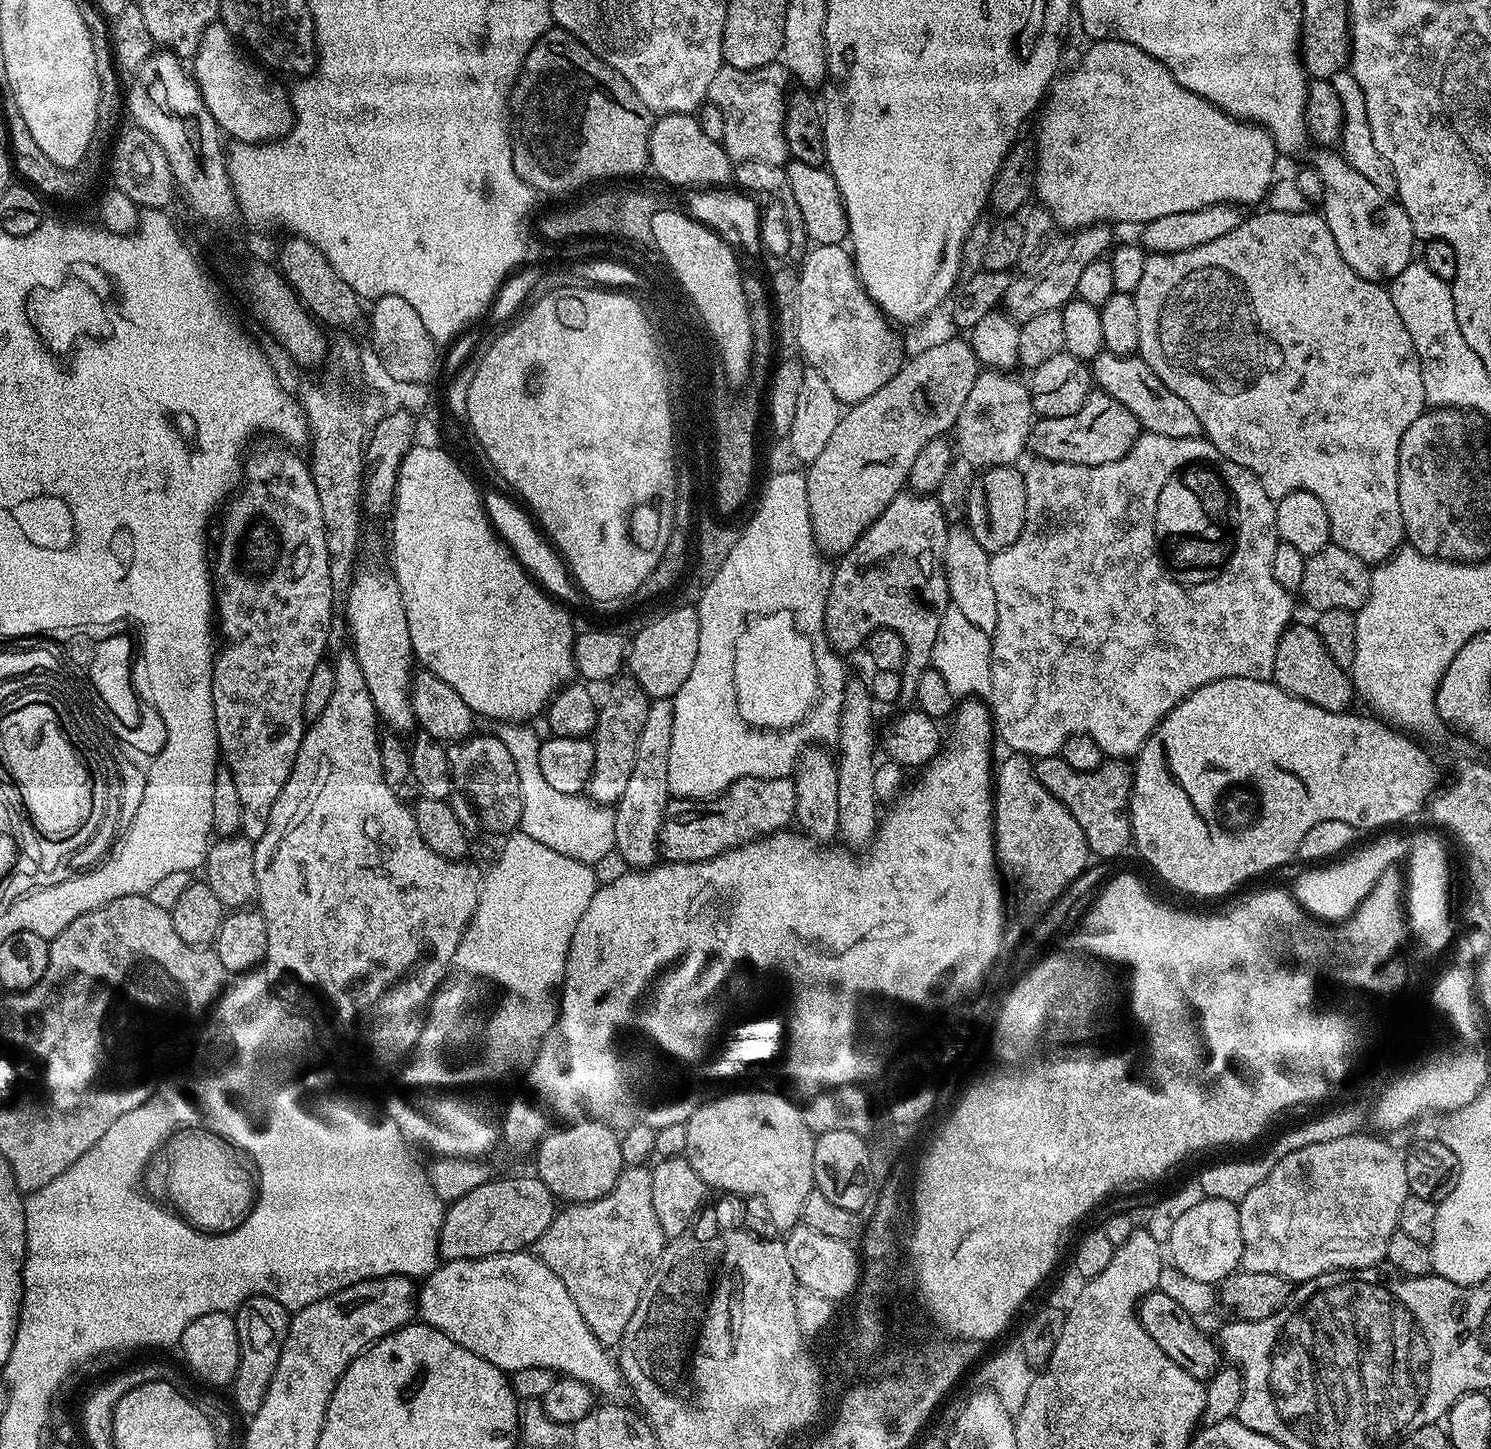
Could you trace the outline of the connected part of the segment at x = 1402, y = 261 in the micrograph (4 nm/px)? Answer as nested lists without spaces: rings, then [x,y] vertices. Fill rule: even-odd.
[[[1332,150],[1317,153],[1314,166],[1324,183],[1322,215],[1334,234],[1334,242],[1338,242],[1338,250],[1342,250],[1342,258],[1362,278],[1390,282],[1414,260],[1412,243],[1417,243],[1418,237],[1412,231],[1410,218],[1393,197],[1382,194],[1347,164],[1343,155]]]

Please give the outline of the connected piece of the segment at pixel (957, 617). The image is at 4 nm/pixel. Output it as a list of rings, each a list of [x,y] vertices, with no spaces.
[[[949,607],[944,613],[942,622],[938,626],[938,638],[934,642],[932,667],[936,668],[942,678],[946,678],[946,686],[950,686],[953,697],[956,698],[984,698],[992,691],[992,637],[974,626],[974,623],[960,613],[956,608]]]

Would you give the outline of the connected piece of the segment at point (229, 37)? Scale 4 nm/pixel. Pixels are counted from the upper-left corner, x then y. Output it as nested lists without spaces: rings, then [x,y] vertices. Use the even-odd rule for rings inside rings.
[[[220,22],[210,25],[200,35],[200,45],[194,57],[194,63],[196,63],[194,79],[200,88],[200,93],[210,110],[210,114],[214,118],[214,122],[219,126],[221,133],[228,135],[229,132],[232,135],[231,139],[241,144],[271,142],[287,136],[294,119],[289,93],[283,92],[274,81],[267,80],[264,77],[265,69],[263,67],[260,67],[261,69],[255,68],[236,47],[238,44],[232,33]]]

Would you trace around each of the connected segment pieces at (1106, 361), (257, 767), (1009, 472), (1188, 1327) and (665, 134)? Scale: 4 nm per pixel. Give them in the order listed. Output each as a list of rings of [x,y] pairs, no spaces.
[[[1105,350],[1090,362],[1090,371],[1095,387],[1110,394],[1110,398],[1118,398],[1118,402],[1138,418],[1144,432],[1162,434],[1166,438],[1197,438],[1201,435],[1194,410],[1190,410],[1190,406],[1186,406],[1186,402],[1182,402],[1182,398],[1178,398],[1178,394],[1174,394],[1174,390],[1170,390],[1139,355],[1119,356]]]
[[[271,442],[265,448],[253,447],[244,461],[244,474],[238,491],[227,501],[220,520],[220,545],[214,548],[214,616],[218,621],[218,632],[224,635],[225,644],[219,645],[212,664],[212,697],[214,698],[214,718],[216,719],[216,737],[220,743],[220,756],[223,763],[234,774],[234,782],[238,785],[238,794],[242,801],[242,826],[240,832],[253,842],[266,834],[266,826],[270,822],[270,814],[274,810],[274,802],[278,802],[278,794],[286,786],[290,774],[294,770],[294,762],[298,758],[298,750],[304,741],[306,721],[303,714],[303,702],[309,689],[310,678],[316,667],[325,659],[328,649],[328,635],[334,617],[332,607],[338,600],[338,593],[332,589],[330,578],[330,558],[327,554],[326,522],[322,516],[322,506],[318,498],[316,483],[307,459],[299,456],[297,449],[285,446],[280,442]]]
[[[1010,464],[983,469],[968,492],[966,528],[989,554],[1006,550],[1022,534],[1026,522],[1026,482],[1024,472],[1018,469]]]
[[[1159,1290],[1147,1292],[1138,1305],[1138,1315],[1140,1325],[1144,1327],[1146,1334],[1150,1334],[1150,1338],[1154,1338],[1154,1342],[1158,1342],[1166,1358],[1178,1362],[1178,1366],[1182,1366],[1182,1370],[1186,1370],[1194,1379],[1207,1382],[1217,1368],[1221,1367],[1222,1360],[1219,1352],[1221,1349],[1217,1341],[1213,1337],[1212,1341],[1202,1329],[1195,1328],[1192,1325],[1193,1317],[1169,1295]]]
[[[670,112],[661,115],[653,123],[648,159],[651,171],[656,171],[668,184],[681,184],[688,190],[709,189],[724,186],[734,176],[734,161],[721,141],[706,138],[695,115],[686,112]]]

